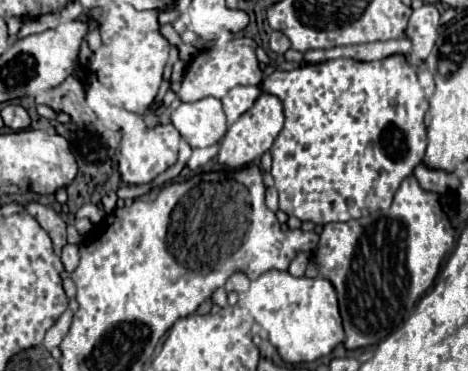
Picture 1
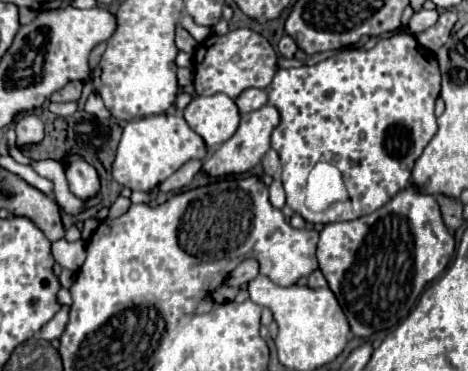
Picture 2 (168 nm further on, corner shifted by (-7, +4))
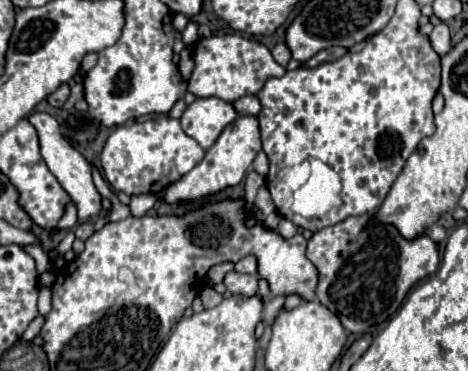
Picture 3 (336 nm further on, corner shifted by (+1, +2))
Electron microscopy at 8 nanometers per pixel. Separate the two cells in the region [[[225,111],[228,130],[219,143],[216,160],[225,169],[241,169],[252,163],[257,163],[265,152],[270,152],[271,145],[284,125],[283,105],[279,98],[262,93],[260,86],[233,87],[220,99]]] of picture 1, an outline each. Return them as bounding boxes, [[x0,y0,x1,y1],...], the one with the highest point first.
[[220,86,261,126],[216,93,284,169]]

